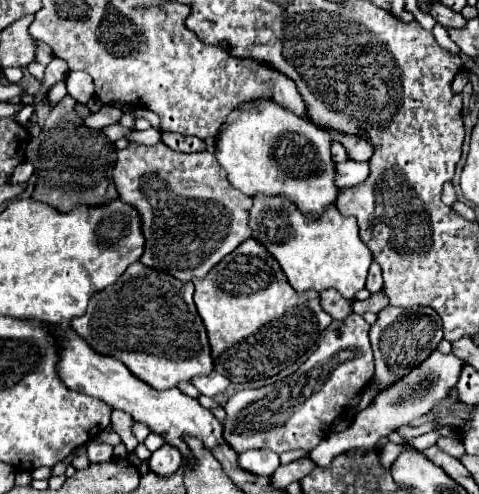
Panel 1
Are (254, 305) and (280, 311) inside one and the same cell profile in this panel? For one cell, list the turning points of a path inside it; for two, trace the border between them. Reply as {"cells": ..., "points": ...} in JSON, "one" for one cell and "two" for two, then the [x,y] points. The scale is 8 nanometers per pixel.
{"cells":"one","points":[[274,315]]}

